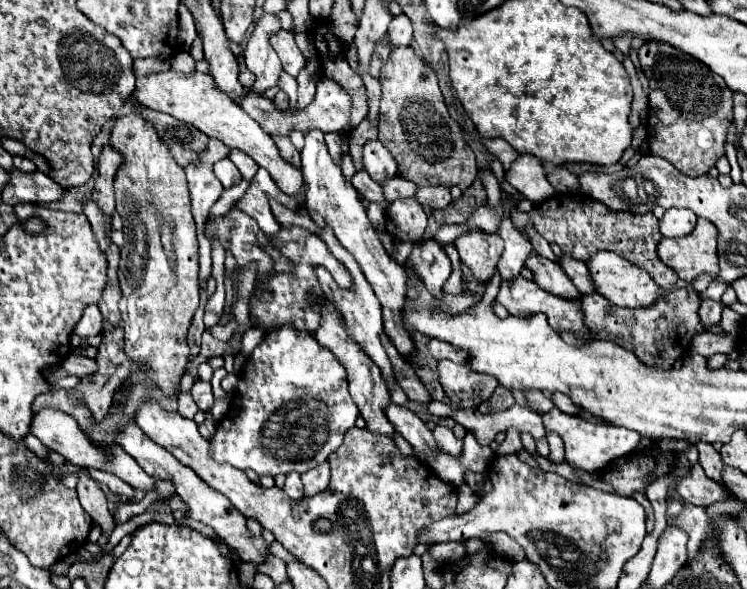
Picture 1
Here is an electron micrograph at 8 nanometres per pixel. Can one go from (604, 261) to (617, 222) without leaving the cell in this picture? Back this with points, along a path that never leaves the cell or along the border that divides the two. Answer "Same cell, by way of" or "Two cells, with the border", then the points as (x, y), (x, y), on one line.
Two cells, with the border (586, 262), (599, 251), (613, 252), (620, 255), (623, 259), (634, 263), (634, 266), (639, 266), (642, 270), (647, 271), (662, 288)

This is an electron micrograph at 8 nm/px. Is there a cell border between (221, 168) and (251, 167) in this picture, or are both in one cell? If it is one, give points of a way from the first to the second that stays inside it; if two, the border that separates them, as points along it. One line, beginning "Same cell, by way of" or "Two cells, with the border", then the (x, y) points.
Two cells, with the border (227, 158), (230, 159), (230, 161), (232, 161), (234, 165), (236, 165), (239, 171), (241, 171), (242, 179)

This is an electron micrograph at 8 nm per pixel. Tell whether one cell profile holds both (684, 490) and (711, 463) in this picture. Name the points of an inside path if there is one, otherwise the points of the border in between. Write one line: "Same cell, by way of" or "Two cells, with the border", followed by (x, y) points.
Two cells, with the border (698, 464), (701, 465), (707, 477), (710, 477), (715, 481), (721, 482)

